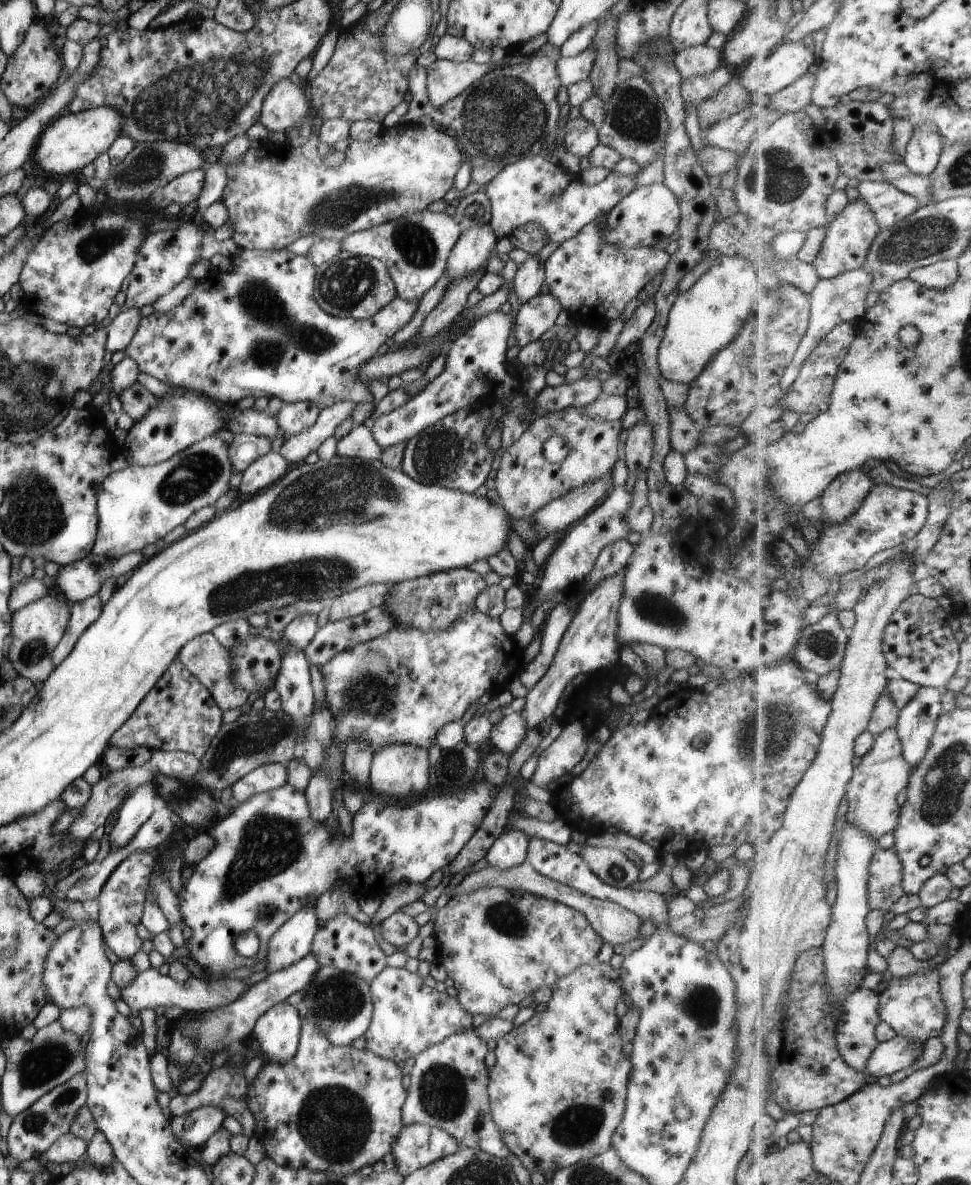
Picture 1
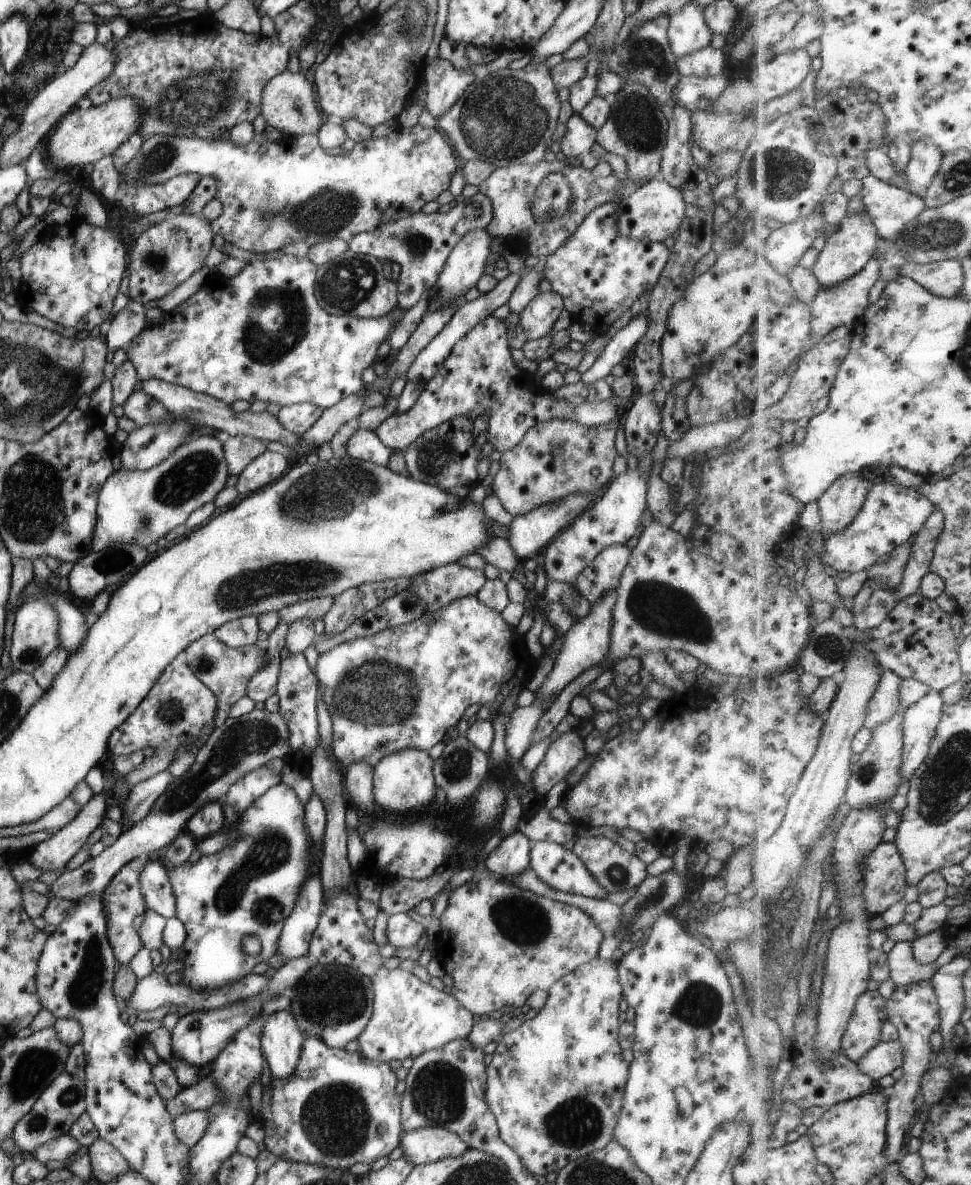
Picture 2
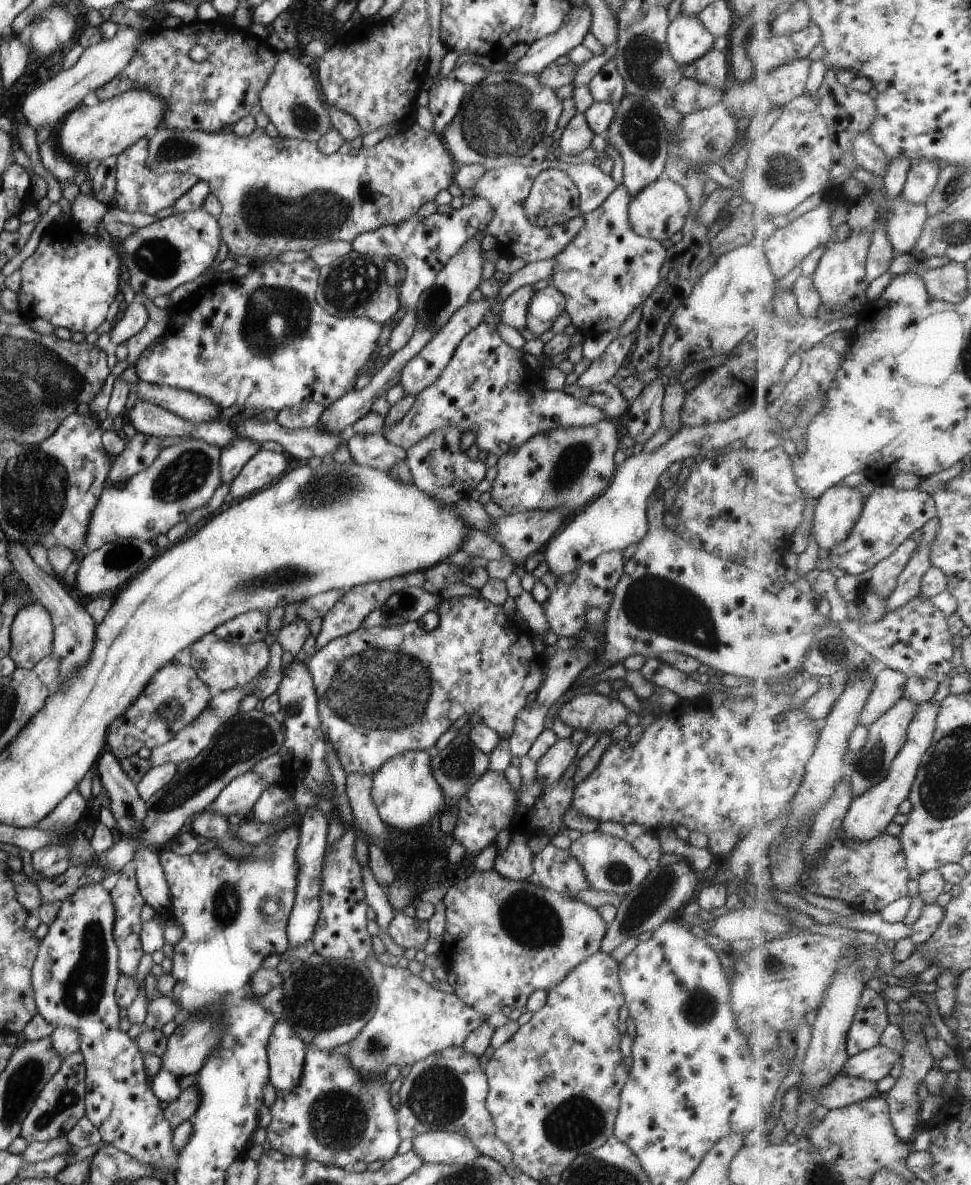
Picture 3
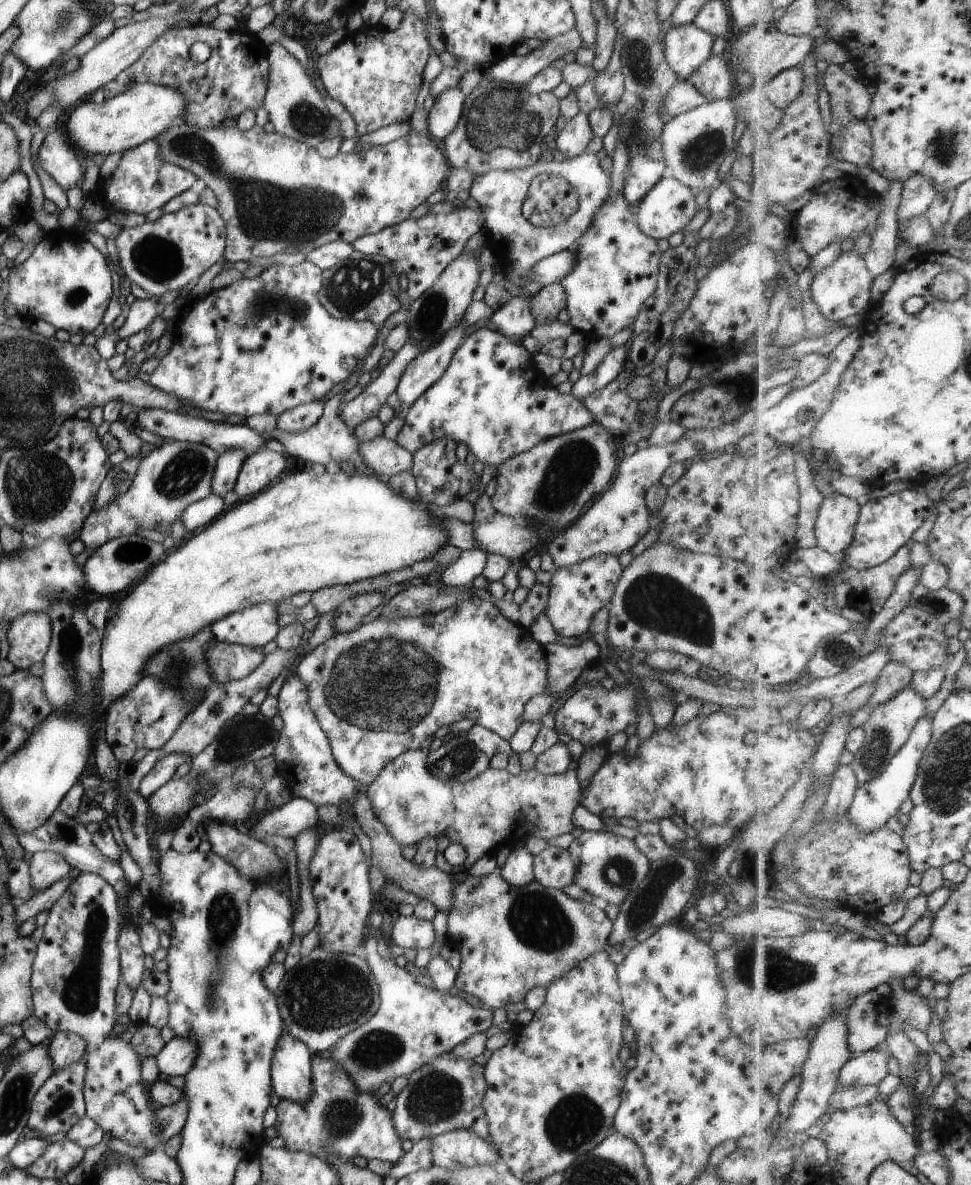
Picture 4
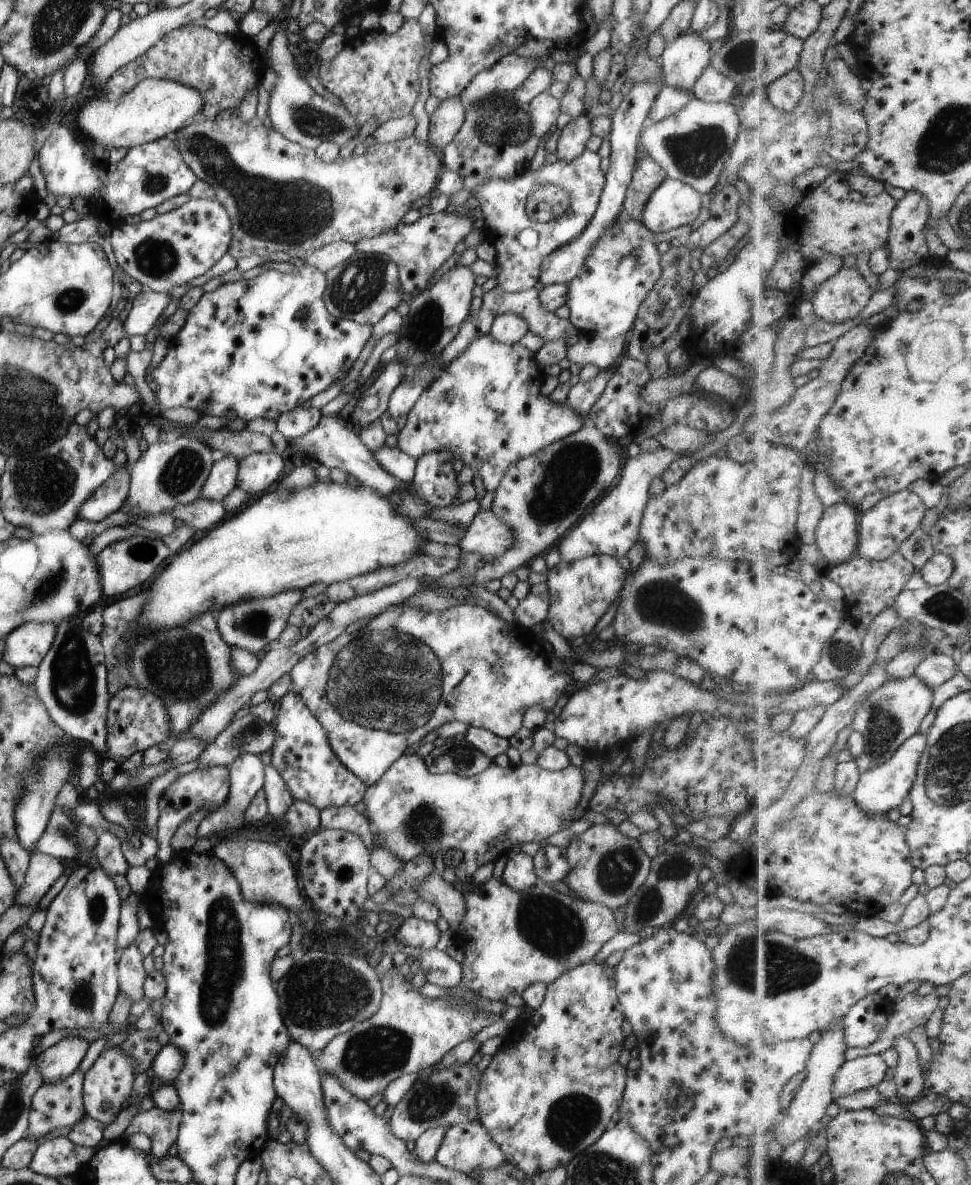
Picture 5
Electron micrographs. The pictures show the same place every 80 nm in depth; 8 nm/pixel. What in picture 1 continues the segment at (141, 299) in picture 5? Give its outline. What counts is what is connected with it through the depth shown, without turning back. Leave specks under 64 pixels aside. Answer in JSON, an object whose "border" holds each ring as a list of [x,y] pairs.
{"border":[[[138,308],[121,309],[113,319],[106,323],[108,331],[103,350],[111,352],[111,354],[116,350],[124,350],[129,344],[141,317]]]}

